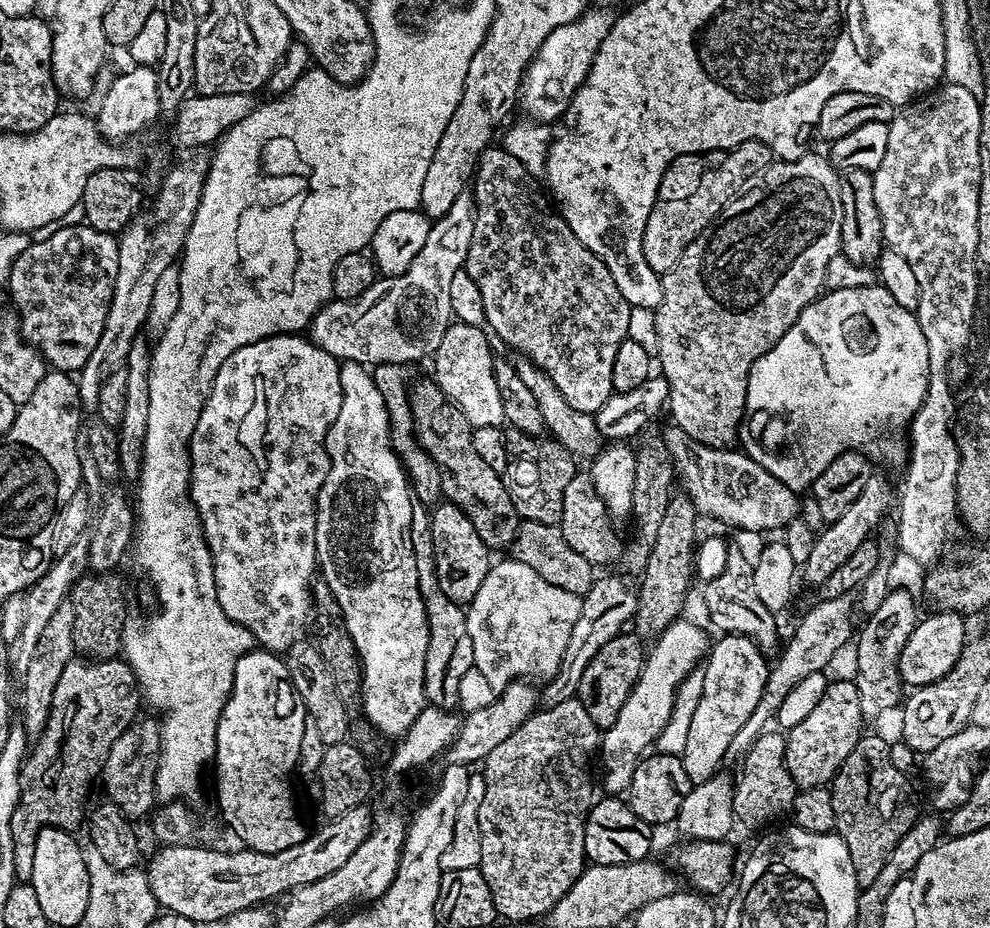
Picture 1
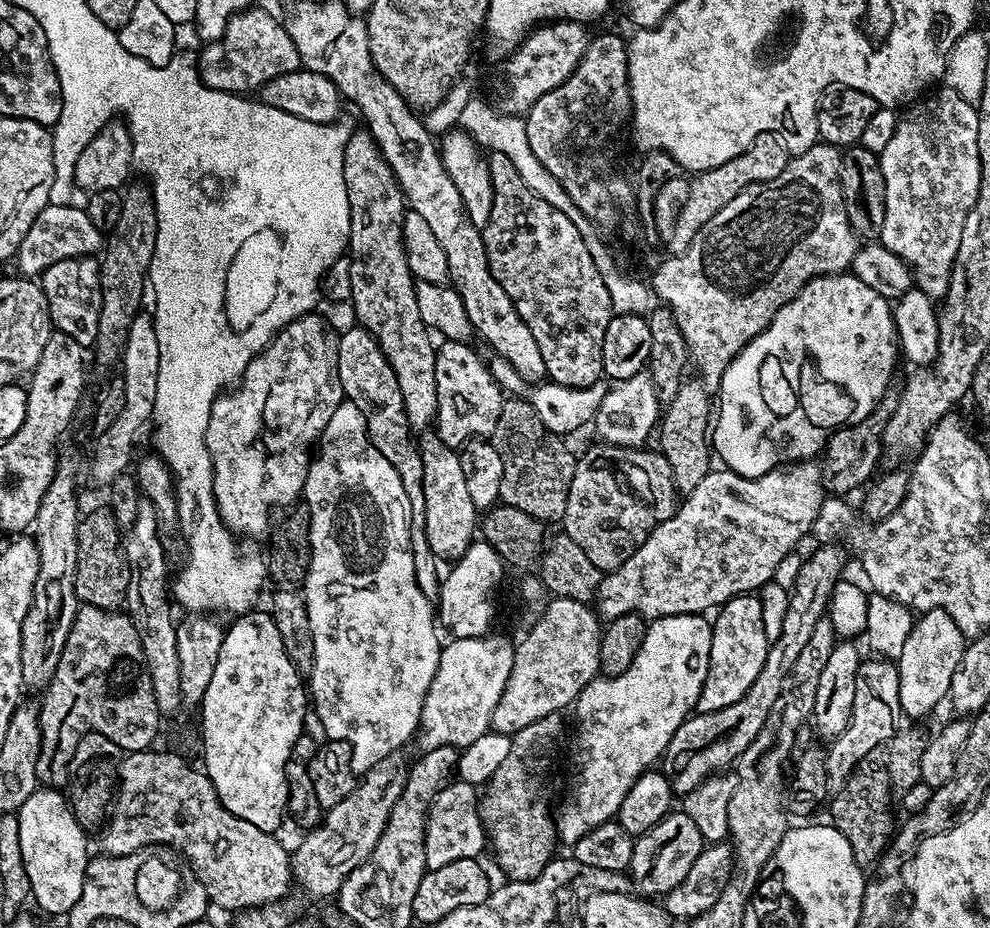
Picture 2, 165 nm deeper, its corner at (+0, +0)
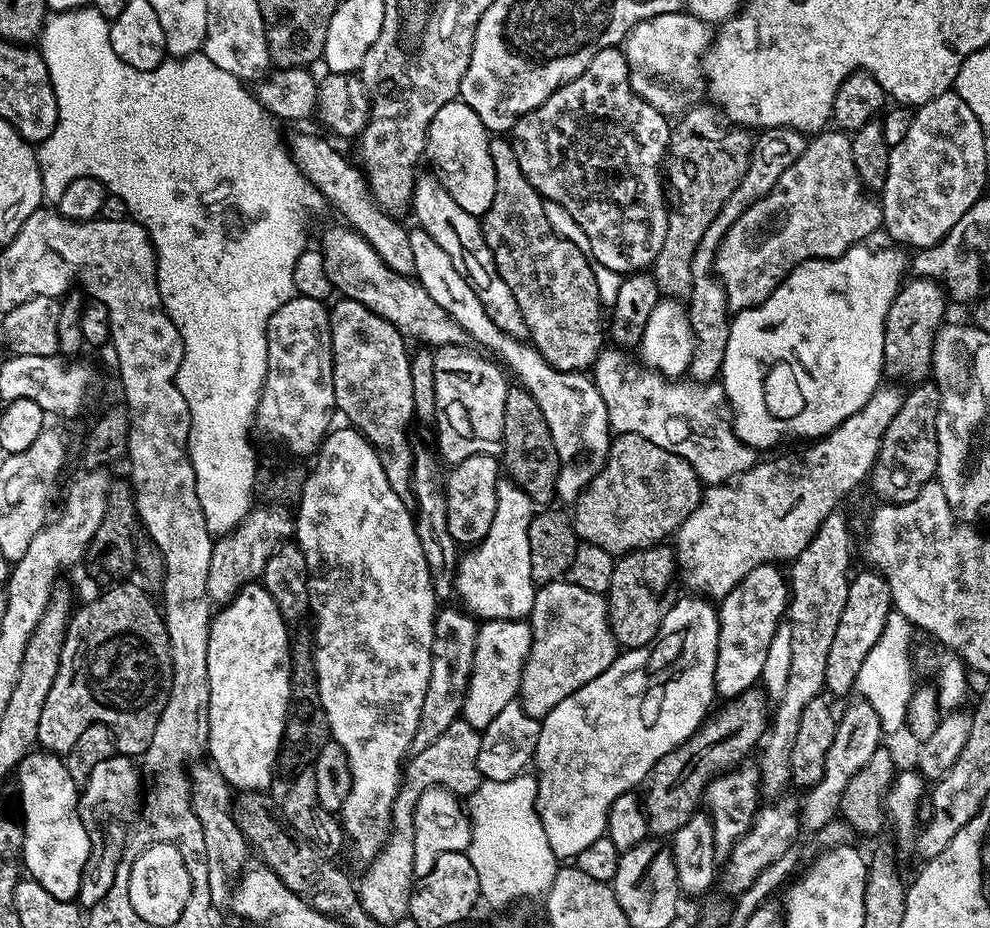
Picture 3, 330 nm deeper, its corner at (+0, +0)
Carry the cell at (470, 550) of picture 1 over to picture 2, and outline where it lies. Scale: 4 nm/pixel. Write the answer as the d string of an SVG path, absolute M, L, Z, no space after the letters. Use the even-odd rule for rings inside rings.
M433 427L419 429L416 436L416 441L419 446L420 453L422 454L422 494L426 498L426 539L430 542L430 550L434 550L437 561L455 562L460 559L460 556L466 554L466 550L477 539L478 536L478 512L474 506L474 502L470 502L470 493L466 491L466 478L462 478L462 466L460 465L460 454L457 449L446 446L441 440L441 436L437 434Z

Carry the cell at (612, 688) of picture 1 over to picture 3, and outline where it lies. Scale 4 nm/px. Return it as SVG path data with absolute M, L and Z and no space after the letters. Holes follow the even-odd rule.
M667 543L639 548L617 559L614 578L610 578L606 599L610 630L621 649L646 646L658 634L662 618L672 609L674 597L677 595L676 588L672 585L677 580L676 553Z

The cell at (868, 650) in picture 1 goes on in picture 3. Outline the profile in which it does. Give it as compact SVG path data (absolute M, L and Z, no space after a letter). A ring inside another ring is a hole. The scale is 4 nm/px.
M859 698L853 701L844 713L839 713L834 742L830 742L830 750L826 754L826 770L822 774L822 782L818 782L807 791L805 796L808 797L803 797L800 826L805 833L811 834L822 830L822 826L837 819L846 782L850 782L850 778L854 778L854 774L858 774L858 770L862 770L862 766L866 766L866 762L870 762L872 755L882 747L882 732L872 709Z

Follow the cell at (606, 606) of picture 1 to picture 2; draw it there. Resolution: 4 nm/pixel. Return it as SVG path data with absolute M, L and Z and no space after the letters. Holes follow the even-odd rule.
M815 459L790 464L787 465L786 470L767 472L758 478L746 478L745 476L739 476L736 472L727 470L716 471L717 470L708 471L706 478L702 478L702 482L698 482L698 486L694 486L694 490L687 493L687 495L679 501L678 507L675 509L673 515L669 517L668 520L658 524L649 537L638 546L638 550L635 550L634 554L630 555L630 558L628 558L626 562L622 562L622 564L612 572L601 575L600 585L594 597L594 608L605 621L613 620L622 614L628 614L630 612L638 613L639 616L644 617L645 621L648 622L657 620L663 616L677 616L678 614L690 614L694 616L707 613L709 611L707 608L712 608L711 610L719 609L720 605L735 596L755 593L773 579L778 562L782 561L782 558L785 558L785 556L791 552L797 551L798 545L796 545L796 543L798 543L804 535L807 537L809 533L811 533L812 527L814 526L814 518L817 517L818 510L821 509L821 503L826 499L826 493L821 480L820 467ZM780 500L788 500L788 512L780 512Z

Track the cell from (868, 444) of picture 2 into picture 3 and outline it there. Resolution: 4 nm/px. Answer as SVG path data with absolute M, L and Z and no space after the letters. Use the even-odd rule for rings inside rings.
M912 278L890 302L884 327L884 372L892 375L893 381L909 380L908 384L913 386L929 379L934 338L946 320L944 300L946 293L937 281Z

